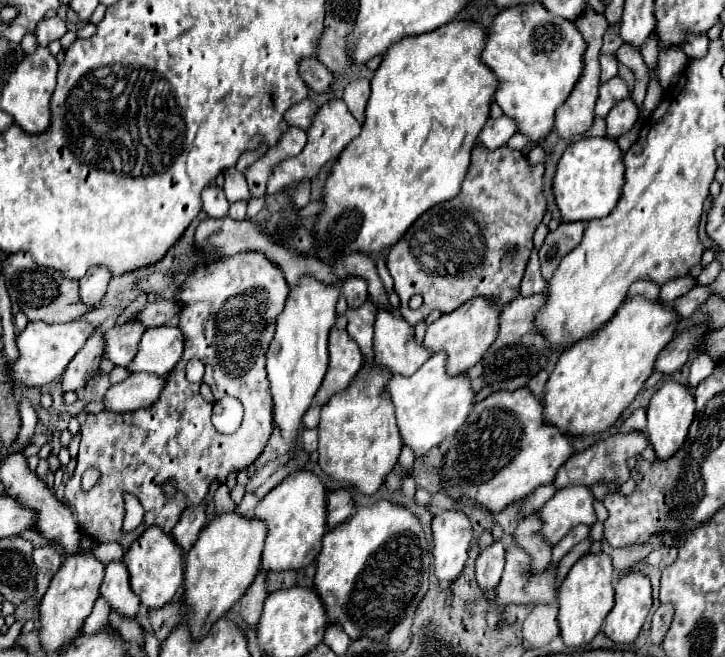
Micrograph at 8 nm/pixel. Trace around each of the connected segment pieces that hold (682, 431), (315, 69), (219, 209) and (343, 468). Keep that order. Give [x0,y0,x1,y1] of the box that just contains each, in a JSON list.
[[646,382,694,460],[300,60,334,94],[202,186,230,218],[318,362,402,494]]

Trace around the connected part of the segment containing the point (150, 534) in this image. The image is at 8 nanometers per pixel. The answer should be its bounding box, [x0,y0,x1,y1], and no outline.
[122,526,184,610]

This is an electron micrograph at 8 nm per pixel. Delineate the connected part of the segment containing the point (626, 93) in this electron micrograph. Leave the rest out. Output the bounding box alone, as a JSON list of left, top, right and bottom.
[596,76,630,116]

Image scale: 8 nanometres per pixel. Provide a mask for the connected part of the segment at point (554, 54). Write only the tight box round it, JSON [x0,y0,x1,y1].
[482,2,586,142]

